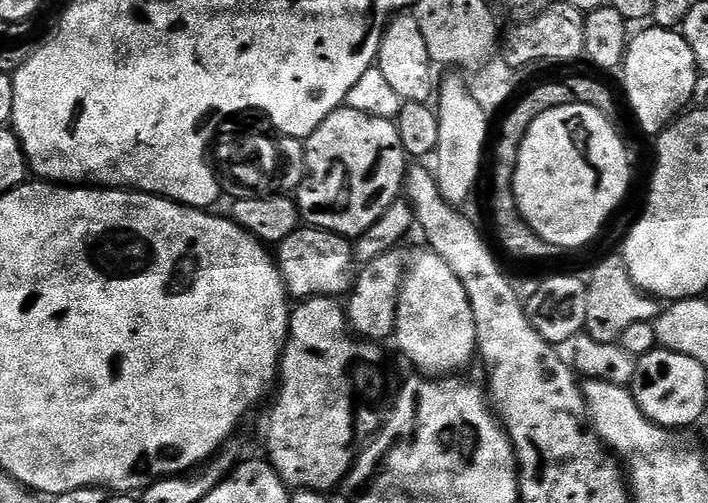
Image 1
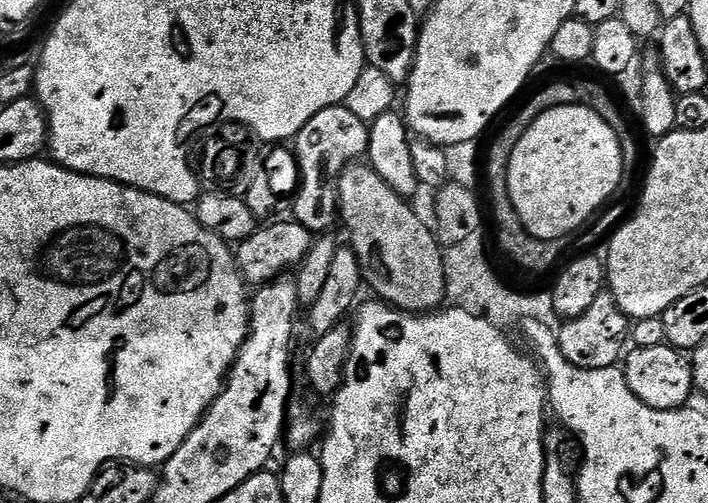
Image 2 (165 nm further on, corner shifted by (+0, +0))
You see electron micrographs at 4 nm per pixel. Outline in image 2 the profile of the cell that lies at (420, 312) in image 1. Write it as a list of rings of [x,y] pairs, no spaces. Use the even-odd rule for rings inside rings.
[[[363,163],[345,168],[340,176],[338,214],[342,224],[352,231],[350,246],[360,259],[363,279],[372,283],[383,303],[402,312],[427,314],[437,311],[448,296],[444,253],[437,233],[433,229],[431,232],[408,204]]]

